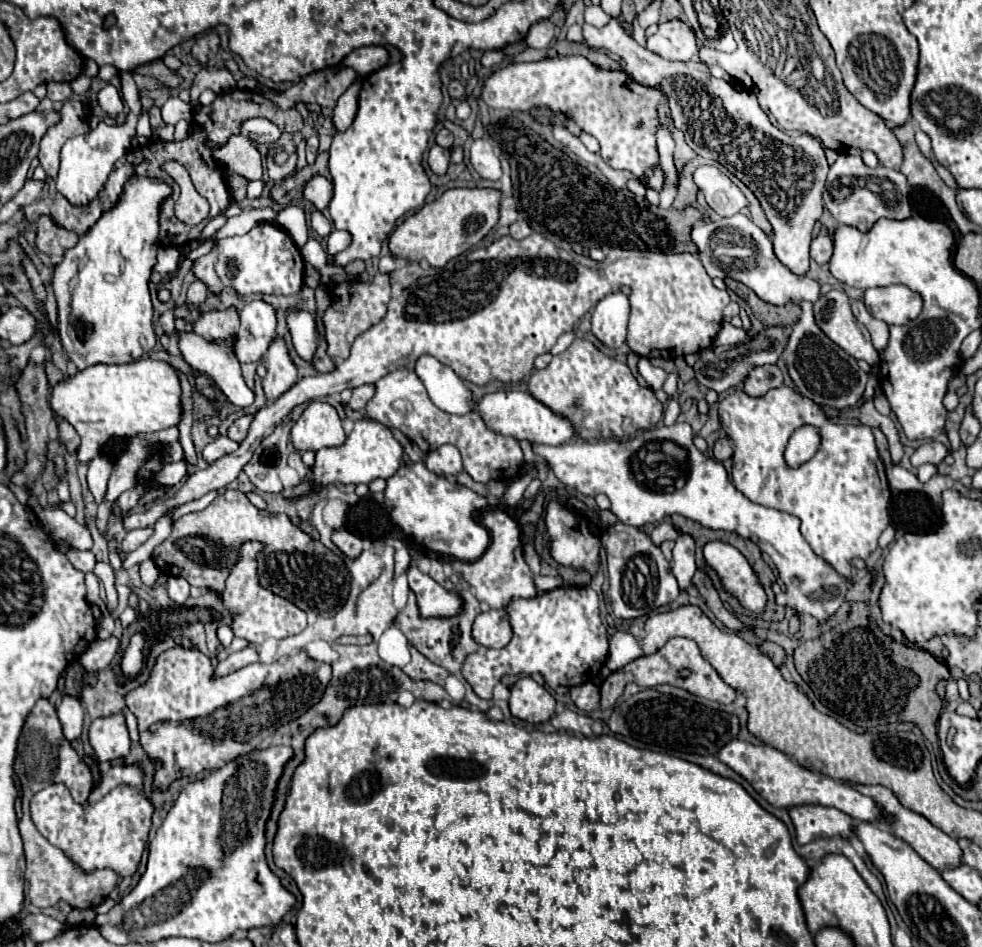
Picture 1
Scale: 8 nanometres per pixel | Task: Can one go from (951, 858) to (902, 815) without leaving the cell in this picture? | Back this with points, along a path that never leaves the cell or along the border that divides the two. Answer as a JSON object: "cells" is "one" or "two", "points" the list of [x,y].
{"cells":"one","points":[[937,845],[924,834],[913,820]]}

